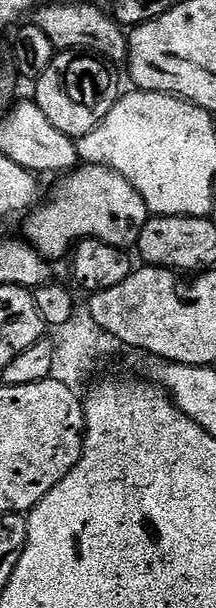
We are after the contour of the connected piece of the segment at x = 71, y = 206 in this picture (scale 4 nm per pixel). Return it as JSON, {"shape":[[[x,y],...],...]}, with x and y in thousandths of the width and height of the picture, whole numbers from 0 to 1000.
{"shape":[[[380,270],[301,285],[282,296],[287,304],[255,313],[250,324],[218,336],[181,334],[116,357],[116,393],[176,413],[181,421],[264,431],[366,395],[403,391],[500,398],[569,411],[616,410],[634,403],[648,378],[667,378],[704,350],[611,299],[593,299],[551,283],[458,270]]]}

